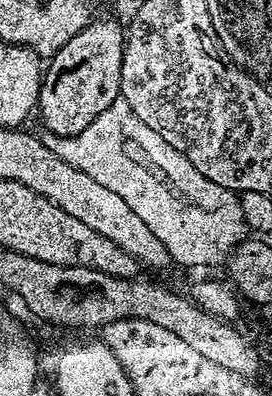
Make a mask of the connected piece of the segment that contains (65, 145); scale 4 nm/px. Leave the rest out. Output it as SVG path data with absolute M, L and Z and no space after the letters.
M125 98L115 99L107 112L95 116L95 120L74 138L60 139L55 149L57 156L67 164L87 172L87 176L103 184L103 188L119 192L119 196L127 200L131 212L135 212L135 216L139 216L139 220L143 220L143 224L147 224L147 228L151 228L151 232L159 236L163 248L167 248L174 263L178 262L181 266L213 266L216 262L224 263L233 247L246 237L247 227L240 197L234 191L207 180L207 176L203 176L203 172L199 172L199 168L195 168L191 160L171 148L171 144L167 144L167 140L163 140L159 132L151 132L151 128L147 128L147 124L143 124L143 120L139 120L139 116L131 112L131 104L127 104Z

